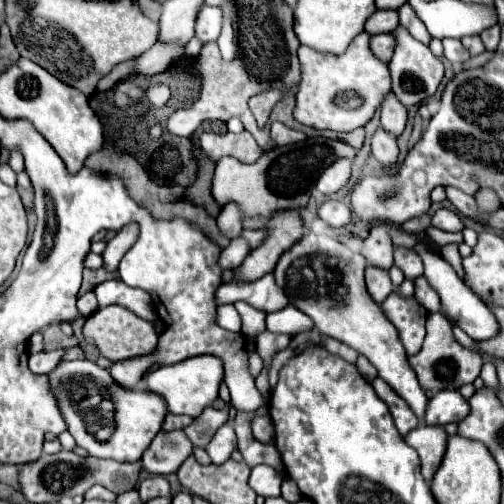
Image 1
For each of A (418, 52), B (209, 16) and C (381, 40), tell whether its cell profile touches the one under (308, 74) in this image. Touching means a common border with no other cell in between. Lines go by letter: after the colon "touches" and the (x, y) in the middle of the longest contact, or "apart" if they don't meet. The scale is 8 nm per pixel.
A: touches (390, 77)
B: apart
C: touches (374, 51)

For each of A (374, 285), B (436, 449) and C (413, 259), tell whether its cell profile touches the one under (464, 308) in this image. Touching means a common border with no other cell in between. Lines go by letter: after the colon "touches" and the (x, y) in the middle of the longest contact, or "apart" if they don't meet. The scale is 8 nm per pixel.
A: apart
B: apart
C: touches (421, 259)

